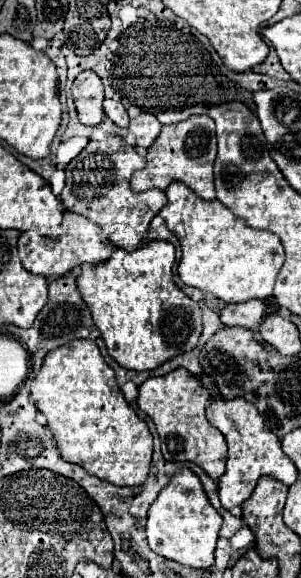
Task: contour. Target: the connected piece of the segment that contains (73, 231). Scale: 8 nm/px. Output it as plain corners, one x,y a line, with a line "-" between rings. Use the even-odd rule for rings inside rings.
63,210
61,218
61,228
59,228
59,238
47,238
37,234
35,230
29,232
20,232
18,239
18,254
21,256
21,262
27,272
37,274
37,276
65,276
69,274
75,266
81,266
85,262
105,262
113,254
115,246
109,242
105,236
103,228
97,226
95,222
77,216
73,212

